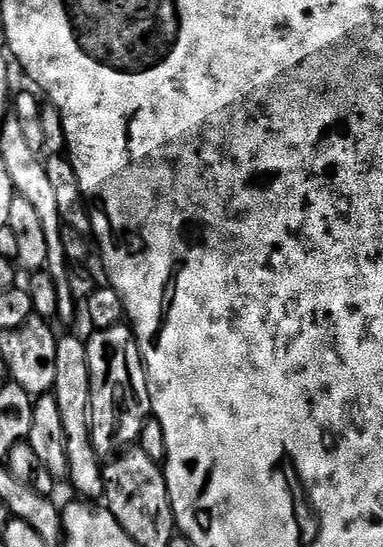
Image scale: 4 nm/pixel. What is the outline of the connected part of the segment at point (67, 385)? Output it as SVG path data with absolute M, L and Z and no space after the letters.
M68 334L57 337L58 373L54 375L52 395L58 400L62 429L66 431L67 481L84 500L100 500L104 496L104 466L92 443L92 401L90 400L90 364L88 344L83 337Z

